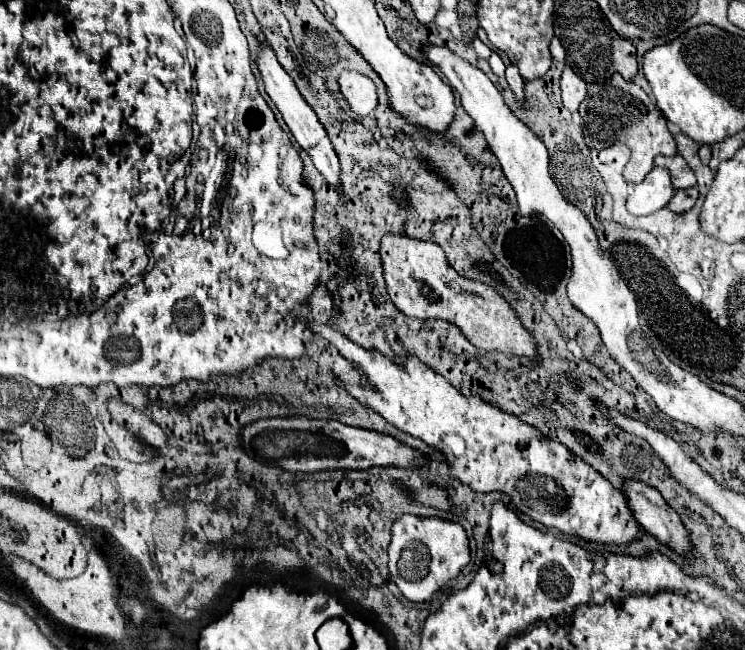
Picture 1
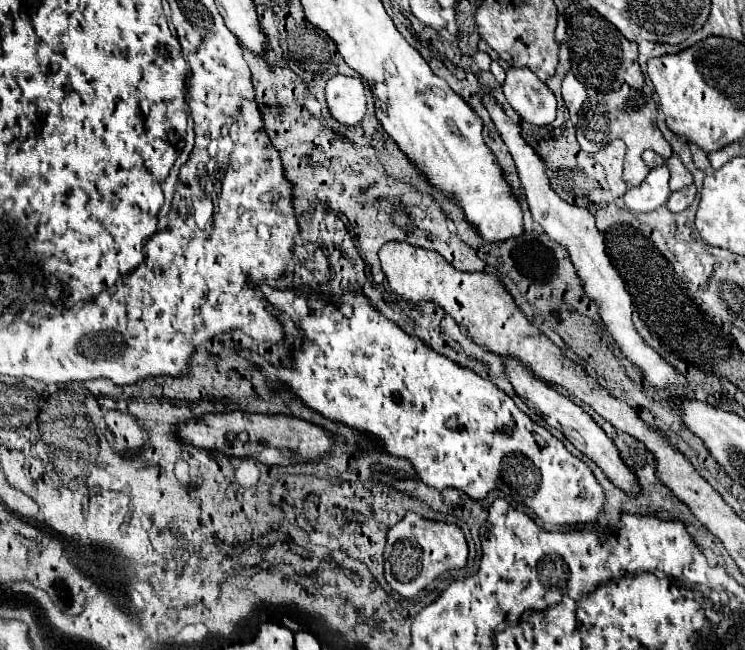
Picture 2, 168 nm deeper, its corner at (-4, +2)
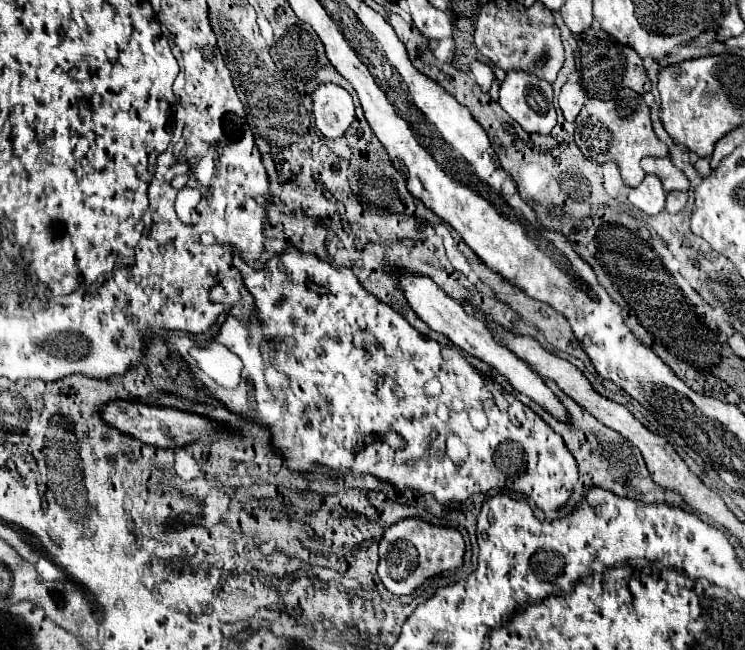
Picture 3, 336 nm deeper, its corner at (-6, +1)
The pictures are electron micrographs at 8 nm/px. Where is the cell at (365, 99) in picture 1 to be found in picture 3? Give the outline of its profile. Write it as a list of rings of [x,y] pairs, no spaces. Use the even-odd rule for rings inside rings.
[[[323,83],[313,93],[313,117],[325,137],[341,137],[355,121],[353,97],[335,83]]]

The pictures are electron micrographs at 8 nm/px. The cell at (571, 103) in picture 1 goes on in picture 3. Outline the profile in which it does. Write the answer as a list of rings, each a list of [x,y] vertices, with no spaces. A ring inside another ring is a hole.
[[[567,81],[561,89],[561,95],[559,95],[559,107],[563,111],[563,117],[567,121],[575,121],[583,103],[585,103],[585,91],[581,89],[581,85]]]

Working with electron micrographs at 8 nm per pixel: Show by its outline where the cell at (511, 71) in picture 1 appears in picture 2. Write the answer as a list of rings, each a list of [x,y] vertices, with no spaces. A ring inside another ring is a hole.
[[[509,68],[503,94],[523,122],[547,126],[555,120],[555,94],[529,68]]]

